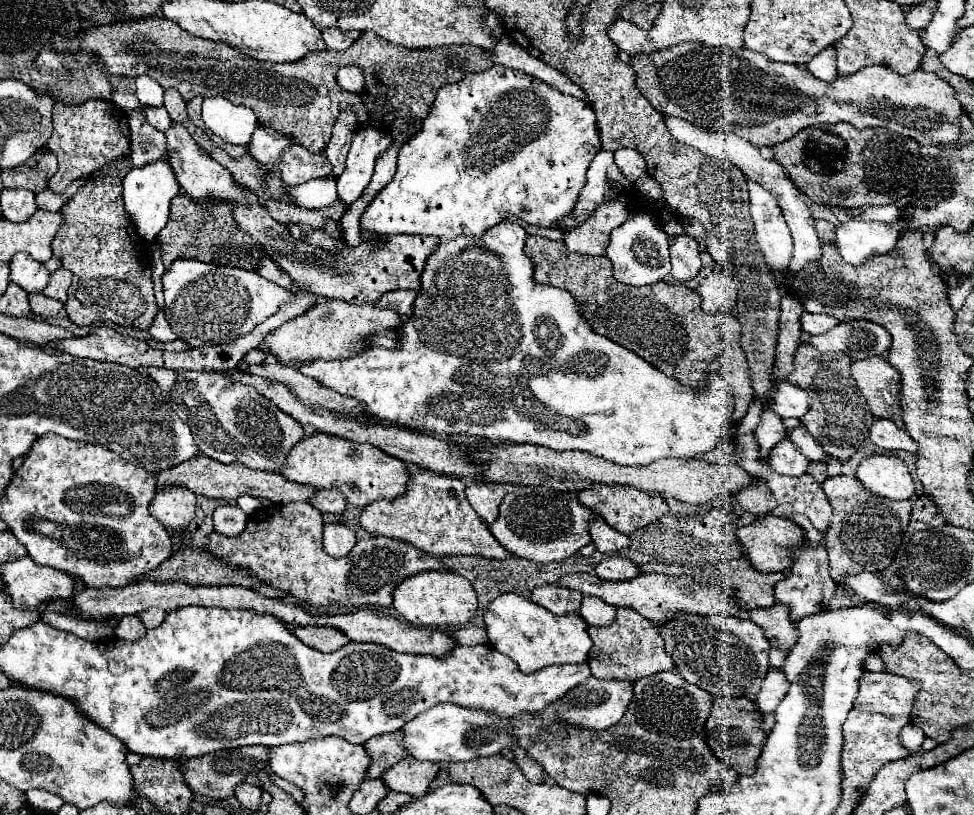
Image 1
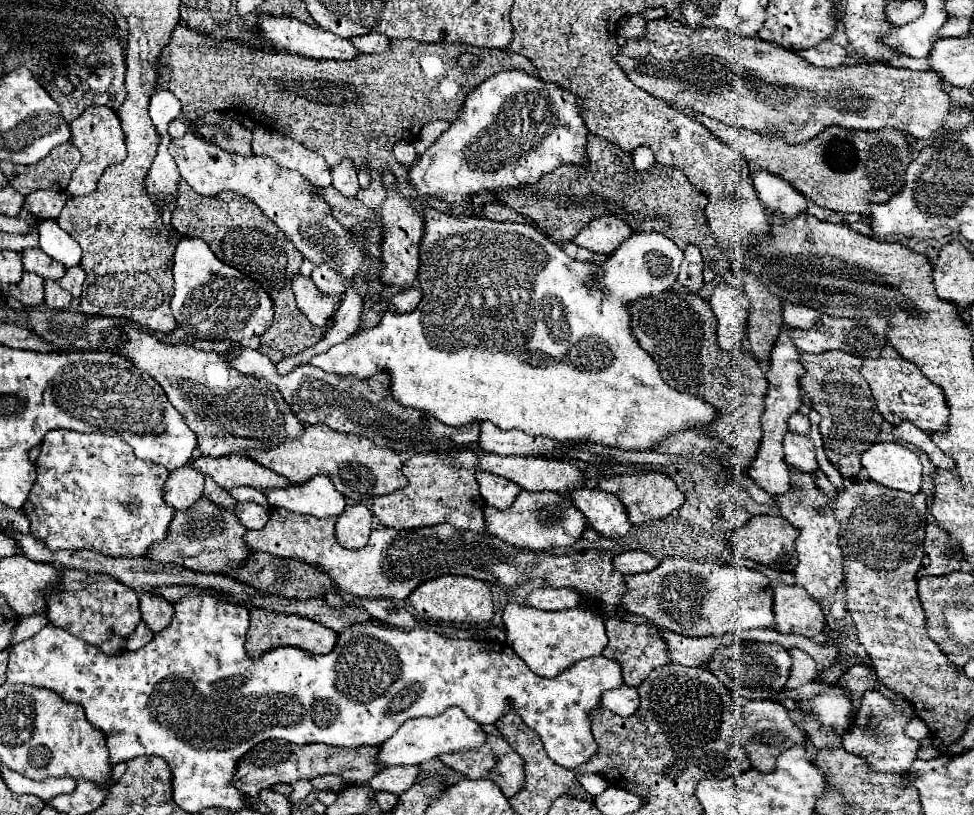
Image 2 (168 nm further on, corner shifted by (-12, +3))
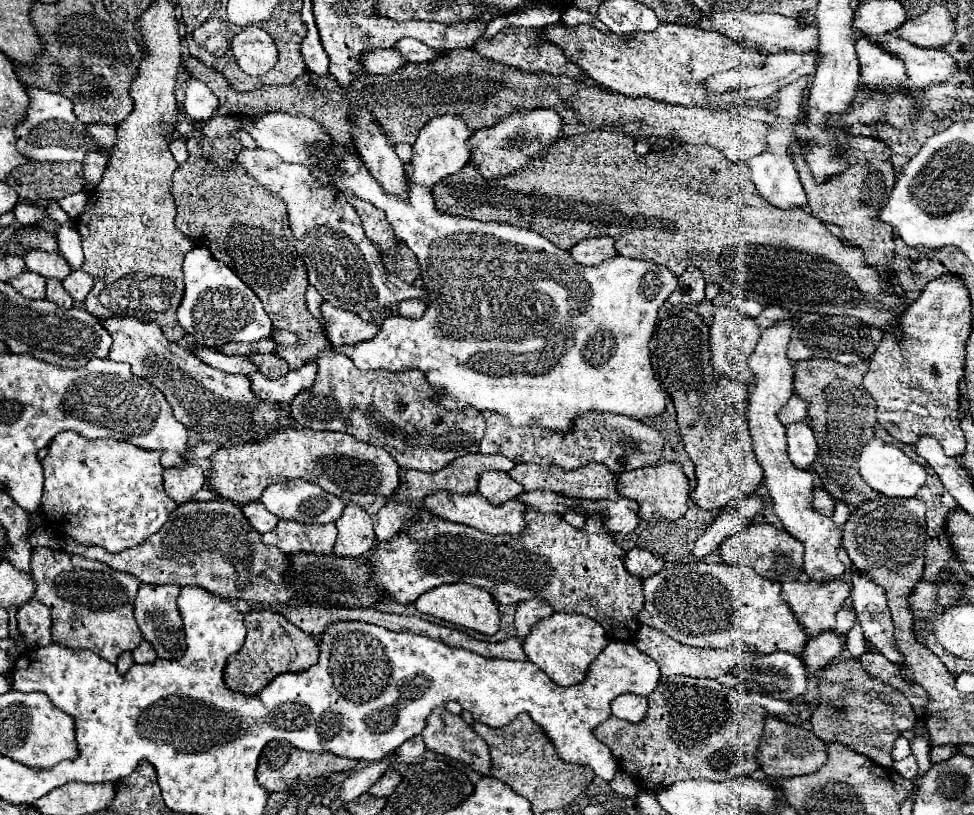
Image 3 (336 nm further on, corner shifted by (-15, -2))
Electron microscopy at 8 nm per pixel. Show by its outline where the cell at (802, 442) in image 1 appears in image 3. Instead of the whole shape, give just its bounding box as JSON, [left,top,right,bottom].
[778,394,808,426]

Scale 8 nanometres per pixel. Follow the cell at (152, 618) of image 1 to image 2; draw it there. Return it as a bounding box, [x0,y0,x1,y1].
[139,591,173,633]

